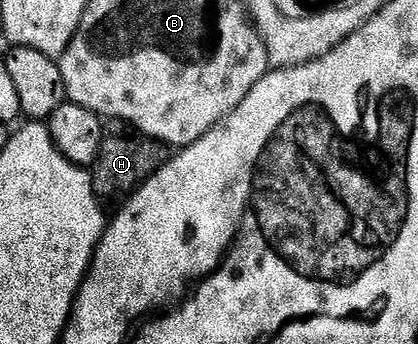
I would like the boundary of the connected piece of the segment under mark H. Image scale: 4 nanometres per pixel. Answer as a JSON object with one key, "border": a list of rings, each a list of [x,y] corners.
{"border":[[[111,119],[104,124],[105,136],[99,149],[97,162],[91,168],[93,192],[98,200],[118,199],[124,201],[136,193],[144,183],[171,158],[166,144],[150,135],[144,135],[138,127],[124,123],[122,119]]]}

